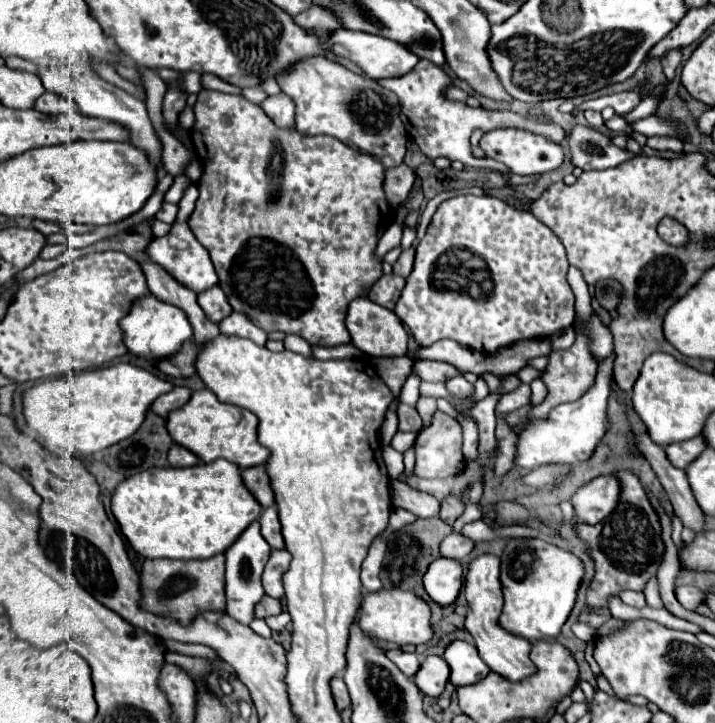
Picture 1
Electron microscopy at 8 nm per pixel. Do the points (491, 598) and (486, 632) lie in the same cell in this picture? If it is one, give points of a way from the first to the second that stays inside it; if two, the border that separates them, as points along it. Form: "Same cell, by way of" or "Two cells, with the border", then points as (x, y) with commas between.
Same cell, by way of (487, 615)

